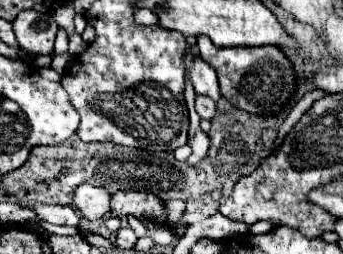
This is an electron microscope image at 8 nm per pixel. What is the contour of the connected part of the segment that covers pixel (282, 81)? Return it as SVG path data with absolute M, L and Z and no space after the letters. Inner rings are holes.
M198 36L196 46L200 48L200 56L204 62L208 62L220 82L220 94L238 110L244 110L254 116L282 116L282 110L288 106L292 96L296 94L296 74L292 62L286 58L286 54L278 46L258 46L258 48L216 48L208 36Z

